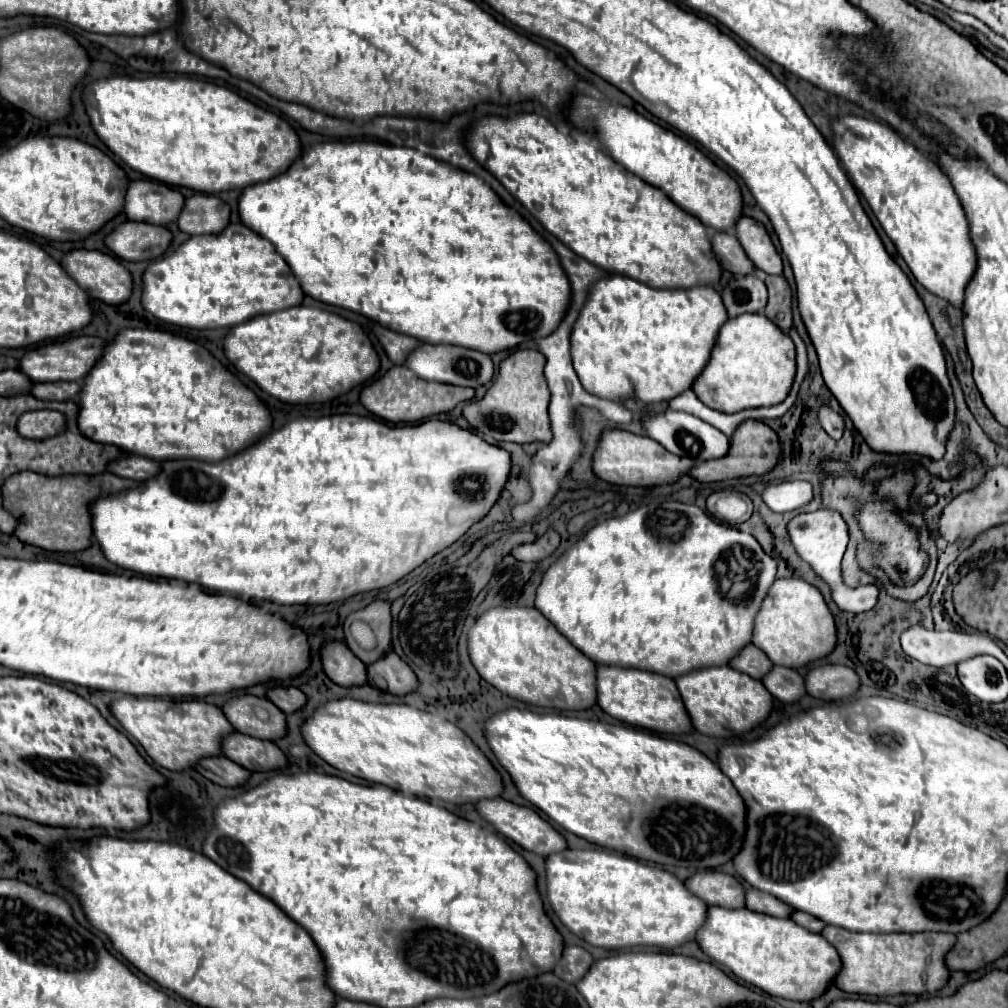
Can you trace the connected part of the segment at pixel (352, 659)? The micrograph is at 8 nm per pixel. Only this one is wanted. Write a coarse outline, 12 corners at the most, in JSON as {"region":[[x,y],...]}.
{"region":[[331,642],[323,672],[341,686],[367,682],[365,664],[345,642]]}

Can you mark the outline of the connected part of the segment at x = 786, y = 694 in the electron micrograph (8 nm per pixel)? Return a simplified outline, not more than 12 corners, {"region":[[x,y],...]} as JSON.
{"region":[[773,666],[763,686],[781,702],[795,702],[803,676],[793,668]]}

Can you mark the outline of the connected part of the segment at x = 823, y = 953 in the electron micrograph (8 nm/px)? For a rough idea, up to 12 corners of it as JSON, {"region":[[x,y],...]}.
{"region":[[707,908],[699,948],[787,1000],[831,984],[839,956],[789,918]]}

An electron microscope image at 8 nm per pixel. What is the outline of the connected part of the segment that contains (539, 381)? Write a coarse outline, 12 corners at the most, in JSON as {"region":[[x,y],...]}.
{"region":[[517,350],[463,418],[495,442],[549,442],[545,356]]}

